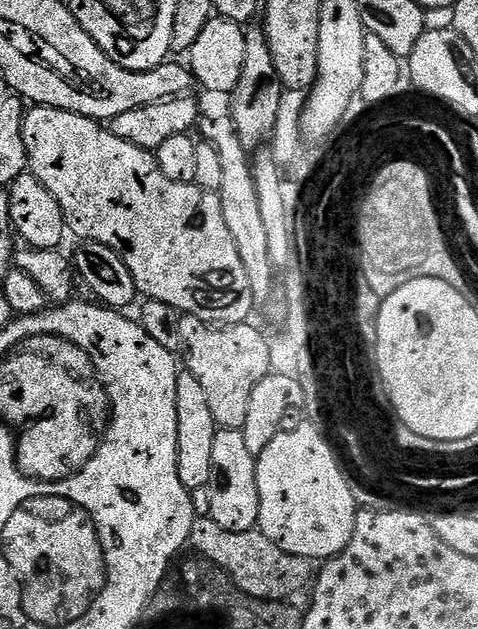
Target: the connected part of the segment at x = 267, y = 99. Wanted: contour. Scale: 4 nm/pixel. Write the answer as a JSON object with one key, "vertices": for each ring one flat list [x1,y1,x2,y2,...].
{"vertices":[[249,28,246,32,246,60,242,62,242,76,238,78,238,87,234,87,230,94,230,116,239,138,249,151,259,150,273,140,284,92,284,85,278,79,278,71,274,67,274,55,268,46,267,34,263,28]]}

